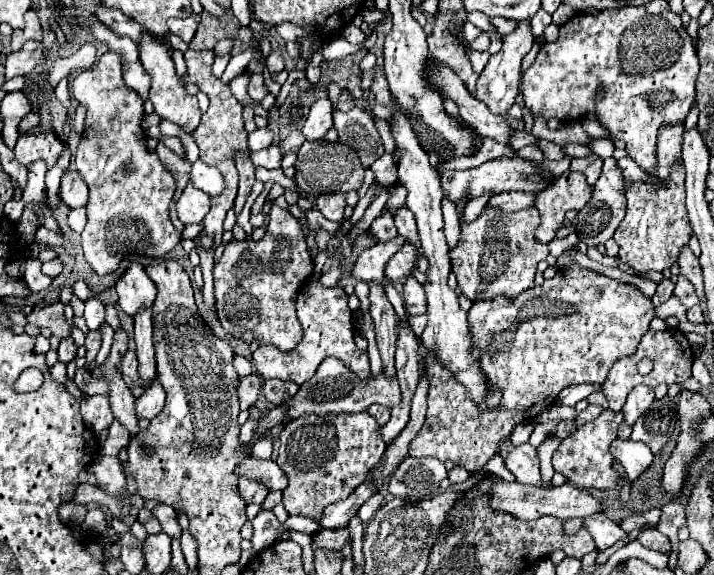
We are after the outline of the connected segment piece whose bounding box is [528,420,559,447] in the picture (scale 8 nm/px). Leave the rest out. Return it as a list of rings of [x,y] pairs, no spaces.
[[[556,420],[548,421],[543,424],[536,424],[528,443],[534,447],[538,447],[547,437],[555,433],[558,422],[559,421]]]

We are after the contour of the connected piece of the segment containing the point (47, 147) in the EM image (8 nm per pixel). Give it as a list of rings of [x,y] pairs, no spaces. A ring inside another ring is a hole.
[[[44,131],[38,135],[20,135],[20,139],[14,147],[14,155],[26,167],[30,163],[34,163],[36,159],[44,159],[48,163],[48,167],[52,167],[56,163],[56,159],[60,157],[62,149],[64,149],[62,141],[54,133]]]

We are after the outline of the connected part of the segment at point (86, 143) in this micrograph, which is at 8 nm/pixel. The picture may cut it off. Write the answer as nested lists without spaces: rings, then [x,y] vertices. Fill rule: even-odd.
[[[114,51],[100,55],[94,69],[82,71],[72,83],[72,95],[86,107],[84,131],[76,149],[76,169],[90,187],[88,201],[88,223],[82,233],[82,247],[86,261],[98,275],[108,275],[118,271],[120,261],[132,255],[144,255],[150,259],[166,257],[178,243],[180,233],[170,221],[170,201],[176,191],[176,181],[172,173],[162,165],[156,151],[148,149],[148,137],[142,131],[144,101],[126,87],[122,79],[122,57]]]

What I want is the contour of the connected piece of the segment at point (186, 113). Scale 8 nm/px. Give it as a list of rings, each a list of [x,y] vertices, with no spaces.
[[[144,37],[144,45],[140,45],[140,61],[144,65],[144,69],[150,73],[152,77],[152,87],[150,87],[150,101],[156,107],[156,113],[176,125],[180,125],[186,133],[194,133],[198,123],[200,123],[200,107],[194,95],[188,95],[180,77],[174,71],[174,63],[172,57],[168,53],[168,49],[164,49],[164,45],[160,45],[160,41],[152,41],[152,37]]]

